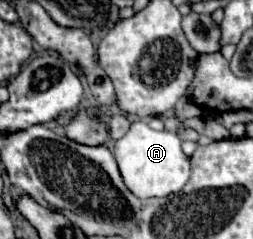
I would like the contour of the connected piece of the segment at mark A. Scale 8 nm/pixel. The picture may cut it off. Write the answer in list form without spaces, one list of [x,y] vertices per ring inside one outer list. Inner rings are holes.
[[[134,122],[130,130],[120,140],[116,140],[112,152],[126,186],[138,198],[176,194],[190,178],[190,158],[182,152],[182,140],[178,134],[168,130],[156,132],[146,122]]]

